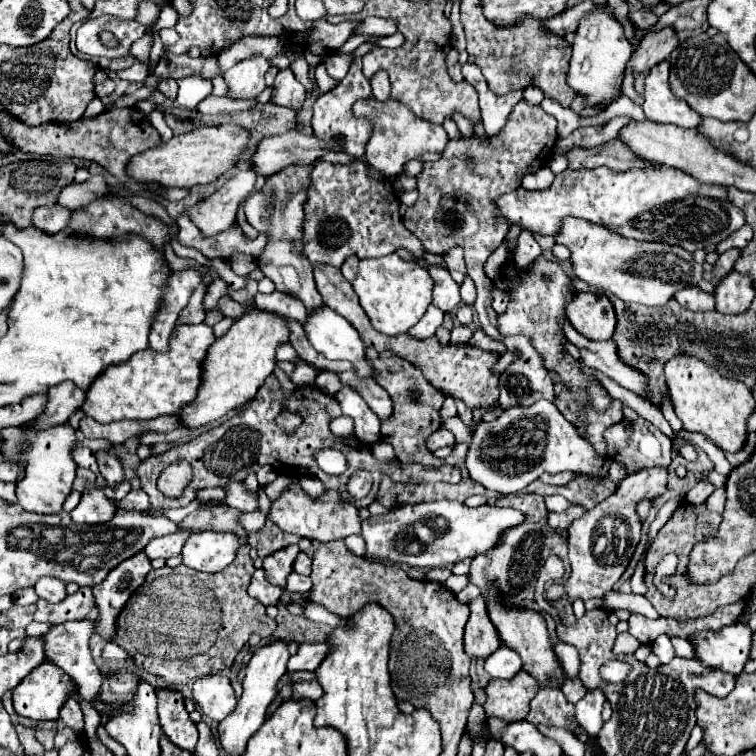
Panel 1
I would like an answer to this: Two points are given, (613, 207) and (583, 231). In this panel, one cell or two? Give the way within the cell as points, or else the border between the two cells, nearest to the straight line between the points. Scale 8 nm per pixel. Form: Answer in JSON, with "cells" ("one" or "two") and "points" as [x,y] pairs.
{"cells":"two","points":[[554,235],[562,228],[562,221],[567,216],[572,216],[588,220],[591,224],[604,226],[619,236],[647,242],[662,242],[682,248]]}

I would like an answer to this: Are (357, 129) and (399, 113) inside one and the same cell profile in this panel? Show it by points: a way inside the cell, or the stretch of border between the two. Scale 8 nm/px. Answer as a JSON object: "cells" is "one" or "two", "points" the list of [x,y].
{"cells":"two","points":[[365,155],[366,143],[367,140],[370,140],[372,126],[368,120],[356,119],[353,116],[352,107],[357,100],[368,100],[373,97]]}

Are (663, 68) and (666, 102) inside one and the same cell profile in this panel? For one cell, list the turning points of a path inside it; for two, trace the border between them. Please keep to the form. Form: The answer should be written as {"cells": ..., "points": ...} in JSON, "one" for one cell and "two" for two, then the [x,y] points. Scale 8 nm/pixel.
{"cells":"one","points":[[657,85]]}

